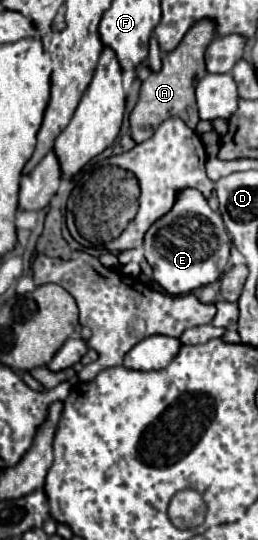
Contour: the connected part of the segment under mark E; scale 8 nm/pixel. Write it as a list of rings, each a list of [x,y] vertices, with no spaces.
[[[186,189],[178,193],[172,211],[148,229],[144,237],[144,251],[154,269],[156,283],[172,295],[184,295],[220,279],[230,259],[230,237],[222,217],[208,207],[202,193]]]

